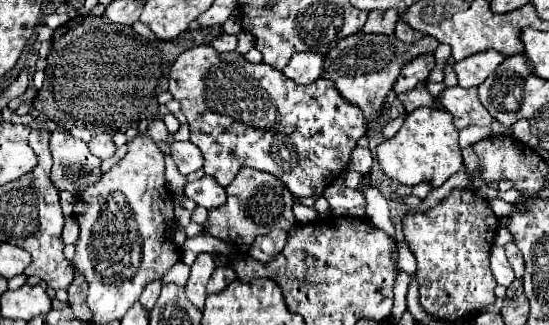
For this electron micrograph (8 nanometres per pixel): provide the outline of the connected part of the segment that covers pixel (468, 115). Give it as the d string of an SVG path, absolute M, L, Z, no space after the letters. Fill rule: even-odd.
M450 87L440 93L440 103L448 113L454 117L456 129L464 129L470 125L490 125L492 115L488 109L480 103L476 89L462 89L462 87Z

